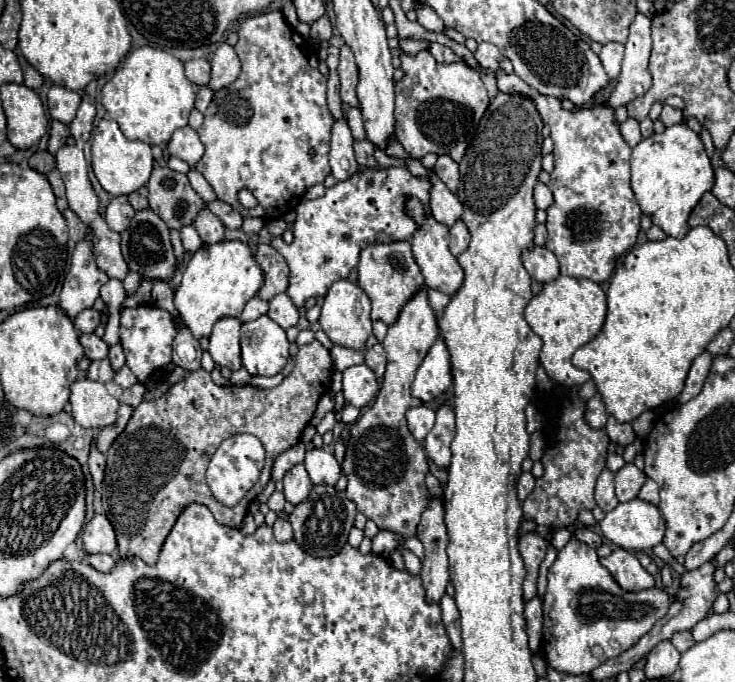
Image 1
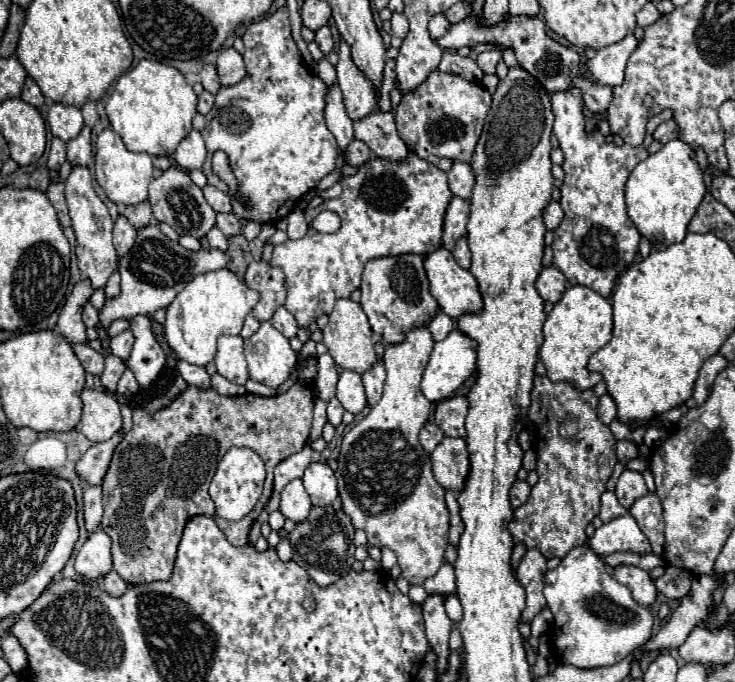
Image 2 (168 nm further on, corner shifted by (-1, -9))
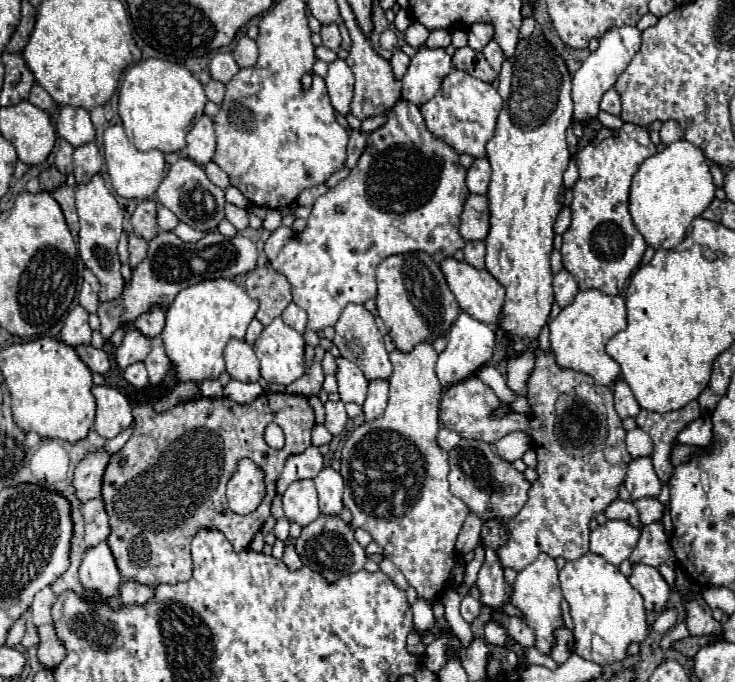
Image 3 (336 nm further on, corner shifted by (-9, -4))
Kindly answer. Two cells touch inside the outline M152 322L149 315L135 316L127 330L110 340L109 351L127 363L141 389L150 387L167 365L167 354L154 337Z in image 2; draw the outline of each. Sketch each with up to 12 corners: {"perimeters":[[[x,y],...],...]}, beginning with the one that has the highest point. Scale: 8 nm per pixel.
{"perimeters":[[[149,315],[129,321],[135,341],[127,369],[141,389],[167,365]],[[130,327],[110,340],[111,354],[127,363],[134,345]]]}

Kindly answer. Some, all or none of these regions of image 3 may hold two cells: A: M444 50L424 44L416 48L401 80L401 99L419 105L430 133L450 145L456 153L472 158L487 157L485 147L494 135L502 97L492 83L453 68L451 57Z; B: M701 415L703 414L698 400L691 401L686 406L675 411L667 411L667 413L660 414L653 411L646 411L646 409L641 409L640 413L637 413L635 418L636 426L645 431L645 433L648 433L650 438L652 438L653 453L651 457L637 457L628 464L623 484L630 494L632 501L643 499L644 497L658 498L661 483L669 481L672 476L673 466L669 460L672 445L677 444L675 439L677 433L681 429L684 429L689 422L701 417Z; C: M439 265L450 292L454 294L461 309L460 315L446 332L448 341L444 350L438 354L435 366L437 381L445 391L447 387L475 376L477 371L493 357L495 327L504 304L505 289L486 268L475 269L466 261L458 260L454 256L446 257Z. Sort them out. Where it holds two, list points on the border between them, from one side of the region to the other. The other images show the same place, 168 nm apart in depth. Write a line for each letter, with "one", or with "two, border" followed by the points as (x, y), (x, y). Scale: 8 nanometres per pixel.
A: two, border (452, 67), (441, 80), (435, 93), (419, 106)
B: two, border (651, 457), (653, 471), (661, 482)
C: two, border (461, 312), (466, 312), (477, 320), (490, 323), (494, 327)

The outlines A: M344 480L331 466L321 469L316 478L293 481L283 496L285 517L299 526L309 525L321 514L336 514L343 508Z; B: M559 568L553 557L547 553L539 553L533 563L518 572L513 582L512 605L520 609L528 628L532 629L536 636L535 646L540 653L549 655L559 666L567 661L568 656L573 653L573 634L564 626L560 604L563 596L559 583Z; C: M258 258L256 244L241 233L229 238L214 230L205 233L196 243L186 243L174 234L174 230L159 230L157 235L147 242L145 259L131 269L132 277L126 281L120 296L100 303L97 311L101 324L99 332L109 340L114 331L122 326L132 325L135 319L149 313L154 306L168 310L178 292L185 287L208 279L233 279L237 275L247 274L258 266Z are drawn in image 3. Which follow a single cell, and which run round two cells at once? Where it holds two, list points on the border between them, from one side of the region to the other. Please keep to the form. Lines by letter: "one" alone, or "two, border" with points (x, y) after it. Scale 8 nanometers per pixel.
A: two, border (314, 480), (318, 508), (321, 513)
B: two, border (563, 626), (557, 627), (552, 632), (553, 640), (549, 654)
C: one

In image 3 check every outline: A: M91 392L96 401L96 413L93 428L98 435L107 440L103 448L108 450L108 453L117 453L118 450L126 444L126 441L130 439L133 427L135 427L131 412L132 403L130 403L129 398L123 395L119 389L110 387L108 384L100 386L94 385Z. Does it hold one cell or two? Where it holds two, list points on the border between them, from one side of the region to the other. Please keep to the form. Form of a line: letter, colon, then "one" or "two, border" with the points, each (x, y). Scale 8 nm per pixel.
A: two, border (133, 422), (120, 430), (107, 440)

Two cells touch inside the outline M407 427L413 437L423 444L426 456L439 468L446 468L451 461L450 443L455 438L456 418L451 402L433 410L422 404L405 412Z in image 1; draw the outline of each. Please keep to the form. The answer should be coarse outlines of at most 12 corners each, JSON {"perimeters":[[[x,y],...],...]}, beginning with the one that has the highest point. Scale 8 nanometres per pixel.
{"perimeters":[[[451,402],[436,409],[435,424],[423,442],[439,468],[451,461],[456,418]],[[422,404],[409,408],[405,417],[419,444],[435,424],[436,410]]]}

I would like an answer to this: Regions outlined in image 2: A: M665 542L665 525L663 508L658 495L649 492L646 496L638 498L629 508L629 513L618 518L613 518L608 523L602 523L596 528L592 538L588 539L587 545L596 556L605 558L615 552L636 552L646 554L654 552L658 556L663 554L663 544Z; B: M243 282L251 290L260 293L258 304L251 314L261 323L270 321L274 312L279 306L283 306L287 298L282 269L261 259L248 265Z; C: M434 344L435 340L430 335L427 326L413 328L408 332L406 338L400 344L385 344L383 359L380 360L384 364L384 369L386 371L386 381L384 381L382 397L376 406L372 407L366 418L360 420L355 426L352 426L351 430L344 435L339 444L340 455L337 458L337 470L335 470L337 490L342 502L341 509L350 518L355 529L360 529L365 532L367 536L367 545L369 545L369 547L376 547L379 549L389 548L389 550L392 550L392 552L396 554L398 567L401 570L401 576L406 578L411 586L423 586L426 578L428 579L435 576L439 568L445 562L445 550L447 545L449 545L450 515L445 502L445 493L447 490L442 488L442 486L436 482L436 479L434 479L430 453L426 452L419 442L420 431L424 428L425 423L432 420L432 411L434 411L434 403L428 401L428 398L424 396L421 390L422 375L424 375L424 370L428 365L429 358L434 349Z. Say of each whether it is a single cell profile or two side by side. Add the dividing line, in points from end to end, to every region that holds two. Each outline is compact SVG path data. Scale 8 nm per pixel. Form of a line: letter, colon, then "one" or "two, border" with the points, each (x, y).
A: two, border (629, 513), (649, 542), (652, 550)
B: one
C: one

